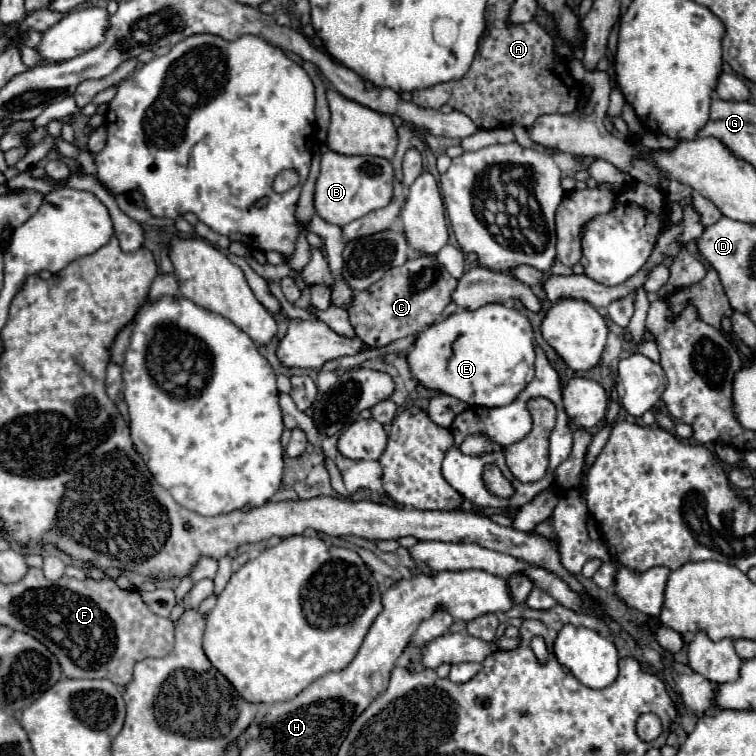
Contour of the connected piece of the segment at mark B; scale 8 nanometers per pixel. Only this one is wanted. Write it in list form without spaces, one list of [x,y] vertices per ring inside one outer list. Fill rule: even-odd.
[[[333,150],[321,154],[321,170],[315,182],[315,212],[329,224],[345,226],[371,210],[387,206],[393,194],[391,162],[377,156],[345,156]]]

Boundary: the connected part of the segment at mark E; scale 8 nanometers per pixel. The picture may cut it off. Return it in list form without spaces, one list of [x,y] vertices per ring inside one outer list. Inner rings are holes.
[[[491,304],[481,306],[479,310],[461,310],[445,318],[443,322],[437,322],[429,326],[425,332],[417,336],[415,348],[407,356],[411,374],[431,390],[439,390],[443,394],[455,396],[471,406],[507,406],[511,404],[519,392],[533,380],[535,376],[535,346],[533,346],[533,328],[525,314],[521,314],[515,308],[503,306],[503,304]]]

